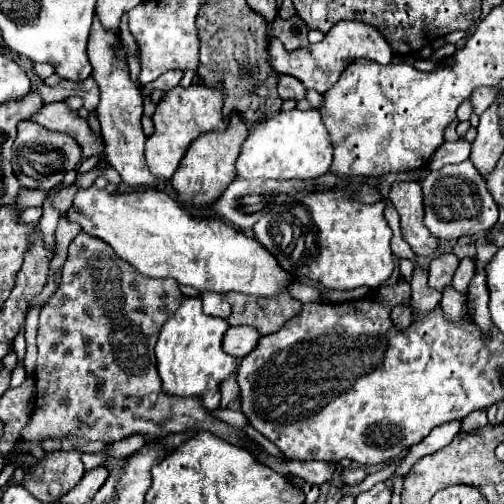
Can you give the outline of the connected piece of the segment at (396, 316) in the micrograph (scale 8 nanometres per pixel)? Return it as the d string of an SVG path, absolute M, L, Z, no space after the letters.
M398 305L398 307L392 309L392 319L394 319L396 327L404 329L404 327L408 327L413 321L412 311L406 305Z

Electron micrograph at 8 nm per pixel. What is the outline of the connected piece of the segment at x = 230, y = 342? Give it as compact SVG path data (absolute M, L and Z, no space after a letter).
M244 325L244 327L230 327L226 333L224 333L224 339L222 339L222 349L232 355L232 357L244 357L248 355L256 345L258 345L258 339L260 339L260 333L256 333L256 329Z

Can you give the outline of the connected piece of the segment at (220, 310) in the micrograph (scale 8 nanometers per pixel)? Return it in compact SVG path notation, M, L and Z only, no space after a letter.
M204 293L202 295L202 309L206 315L226 319L230 315L230 305L222 293Z

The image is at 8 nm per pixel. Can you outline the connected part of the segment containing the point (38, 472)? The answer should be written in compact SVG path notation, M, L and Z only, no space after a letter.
M52 451L46 453L38 465L30 465L24 469L24 483L38 501L50 503L58 501L68 493L84 475L84 467L80 461L80 451Z

